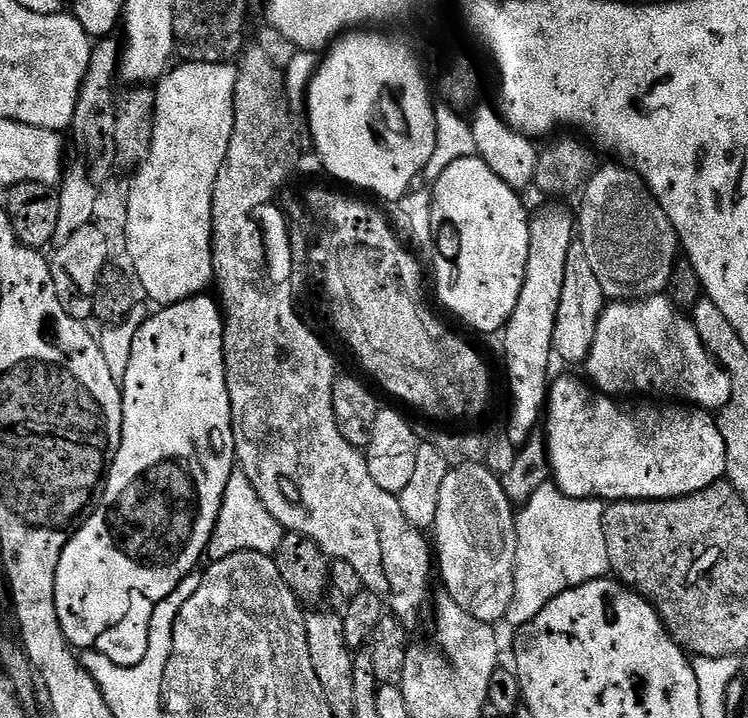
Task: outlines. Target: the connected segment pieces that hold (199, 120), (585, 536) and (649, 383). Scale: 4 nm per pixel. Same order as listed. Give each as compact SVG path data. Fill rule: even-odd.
M177 63L155 89L156 121L150 154L139 165L140 176L131 177L126 240L137 271L135 279L144 287L147 299L156 306L177 304L201 295L213 283L212 199L214 184L224 165L226 150L234 134L234 96L238 82L235 63Z
M546 483L516 512L514 598L510 598L506 617L516 630L538 618L558 594L591 580L605 579L610 572L604 533L605 501L575 500L559 491L563 492L555 483Z
M664 294L647 296L645 300L609 303L600 316L598 330L594 334L594 342L586 361L587 368L587 379L599 391L613 398L669 396L672 402L687 402L701 410L721 410L731 396L731 380L723 366L717 363L716 358L703 345L699 327L694 323L693 317L677 308Z

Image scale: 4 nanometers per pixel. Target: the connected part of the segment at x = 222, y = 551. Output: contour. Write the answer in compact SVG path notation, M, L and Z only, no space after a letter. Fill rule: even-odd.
M239 470L230 474L230 482L226 482L226 494L222 502L222 510L218 514L218 522L214 526L214 534L208 543L206 553L209 561L221 560L235 552L263 552L274 554L280 548L286 535L285 528L262 506L250 478Z

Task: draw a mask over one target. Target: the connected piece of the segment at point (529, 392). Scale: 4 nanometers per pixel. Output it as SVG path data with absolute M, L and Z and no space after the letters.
M546 202L548 204L533 211L530 224L530 253L526 264L526 278L523 280L522 291L518 296L518 305L514 308L514 314L508 319L508 323L502 332L504 336L504 352L506 354L506 368L508 370L508 386L512 398L510 418L506 436L514 448L521 448L534 434L535 428L544 414L548 390L550 387L550 375L548 368L550 360L554 358L553 336L554 326L557 324L558 307L561 306L562 287L566 274L566 259L572 249L576 238L576 216L562 202Z

